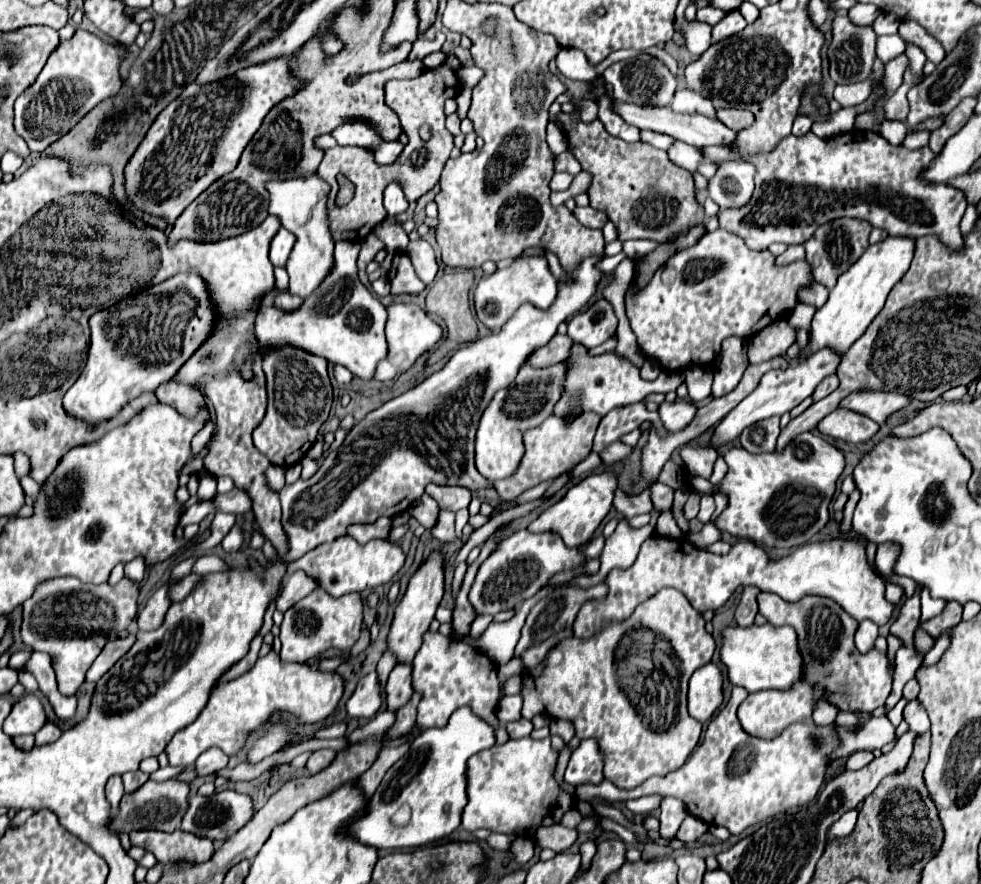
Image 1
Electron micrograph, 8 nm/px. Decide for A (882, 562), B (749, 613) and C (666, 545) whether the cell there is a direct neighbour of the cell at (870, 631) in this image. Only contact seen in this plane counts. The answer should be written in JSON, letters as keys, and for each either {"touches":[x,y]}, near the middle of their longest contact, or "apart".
{"A":"apart","B":"apart","C":{"touches":[870,619]}}

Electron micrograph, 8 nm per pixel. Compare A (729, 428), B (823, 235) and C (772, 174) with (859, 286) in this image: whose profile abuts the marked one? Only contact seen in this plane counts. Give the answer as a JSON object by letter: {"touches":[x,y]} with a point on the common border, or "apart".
{"A":{"touches":[820,349]},"B":{"touches":[849,267]},"C":{"touches":[902,236]}}

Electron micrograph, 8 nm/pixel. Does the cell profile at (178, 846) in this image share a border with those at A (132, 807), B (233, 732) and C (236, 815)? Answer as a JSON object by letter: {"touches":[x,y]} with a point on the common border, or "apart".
{"A":{"touches":[154,829]},"B":"apart","C":{"touches":[195,834]}}

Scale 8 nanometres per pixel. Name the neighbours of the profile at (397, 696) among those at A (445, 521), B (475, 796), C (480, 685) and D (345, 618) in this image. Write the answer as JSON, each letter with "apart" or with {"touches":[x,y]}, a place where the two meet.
{"A":"apart","B":"apart","C":{"touches":[410,678]},"D":"apart"}

